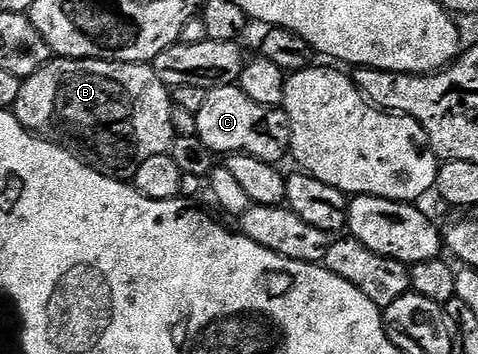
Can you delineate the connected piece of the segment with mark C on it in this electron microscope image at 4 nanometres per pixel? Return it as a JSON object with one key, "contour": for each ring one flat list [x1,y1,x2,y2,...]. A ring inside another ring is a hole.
{"contour":[[237,84,208,91,203,100,203,108,199,108,195,115,195,122,202,144,220,156,246,154,264,162,281,164,290,153,289,118,284,109,255,104,255,100,244,94]]}

